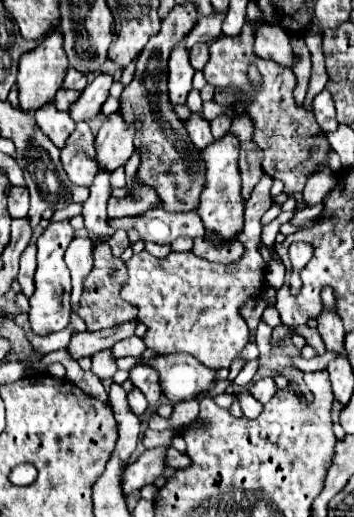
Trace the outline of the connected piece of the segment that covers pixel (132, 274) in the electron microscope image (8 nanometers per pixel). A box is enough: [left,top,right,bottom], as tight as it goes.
[121,175,273,369]

